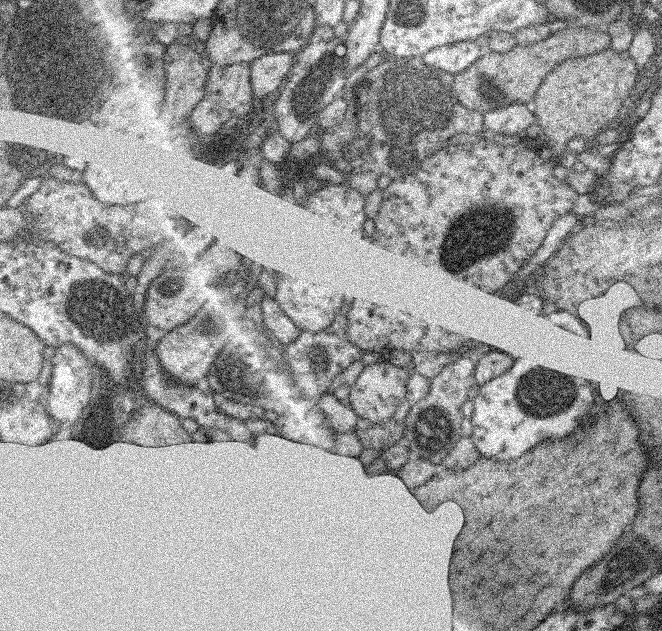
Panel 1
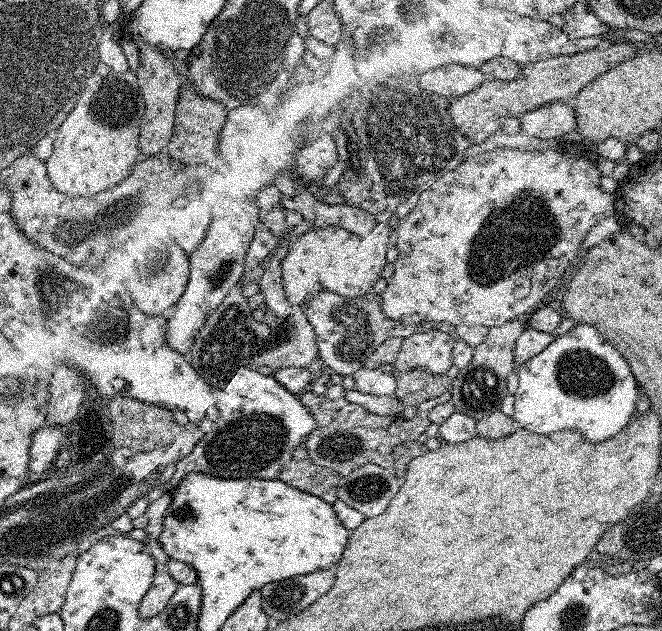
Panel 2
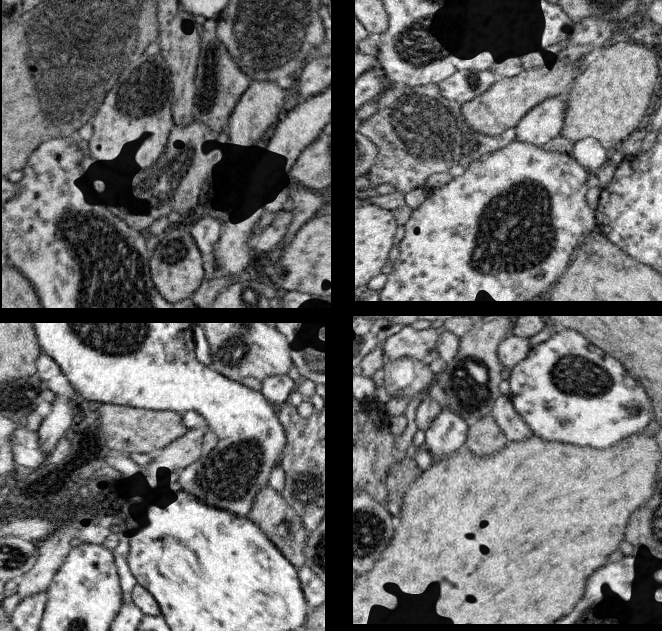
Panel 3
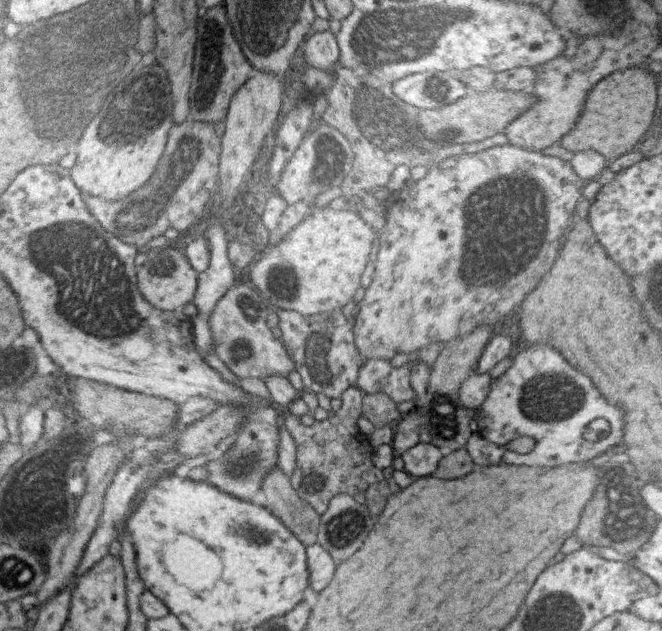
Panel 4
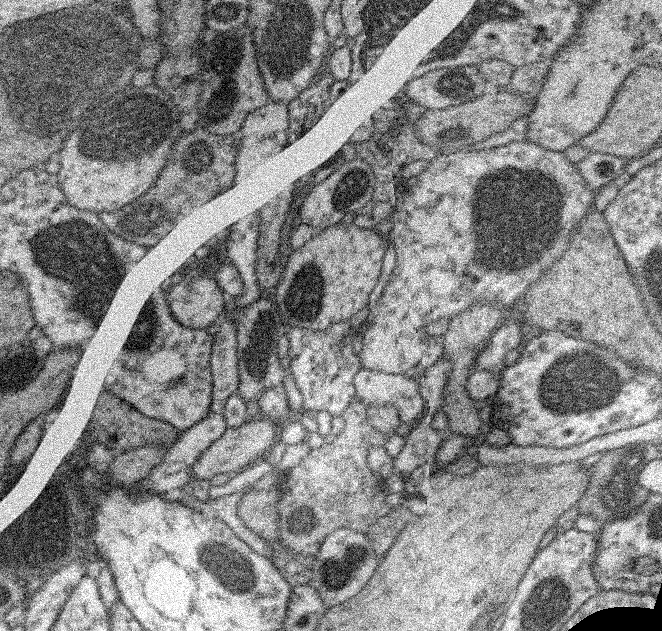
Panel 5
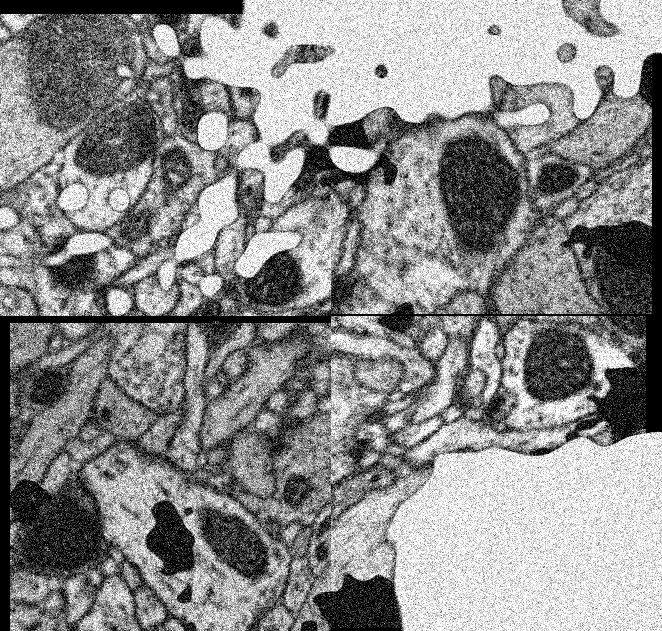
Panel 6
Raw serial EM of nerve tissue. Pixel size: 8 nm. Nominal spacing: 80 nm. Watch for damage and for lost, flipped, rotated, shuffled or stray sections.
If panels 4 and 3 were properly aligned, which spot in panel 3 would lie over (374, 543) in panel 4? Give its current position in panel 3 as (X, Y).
(391, 554)

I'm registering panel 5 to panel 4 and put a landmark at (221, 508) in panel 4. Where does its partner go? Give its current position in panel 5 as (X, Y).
(203, 541)

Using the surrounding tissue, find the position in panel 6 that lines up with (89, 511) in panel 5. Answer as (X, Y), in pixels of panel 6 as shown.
(112, 506)

